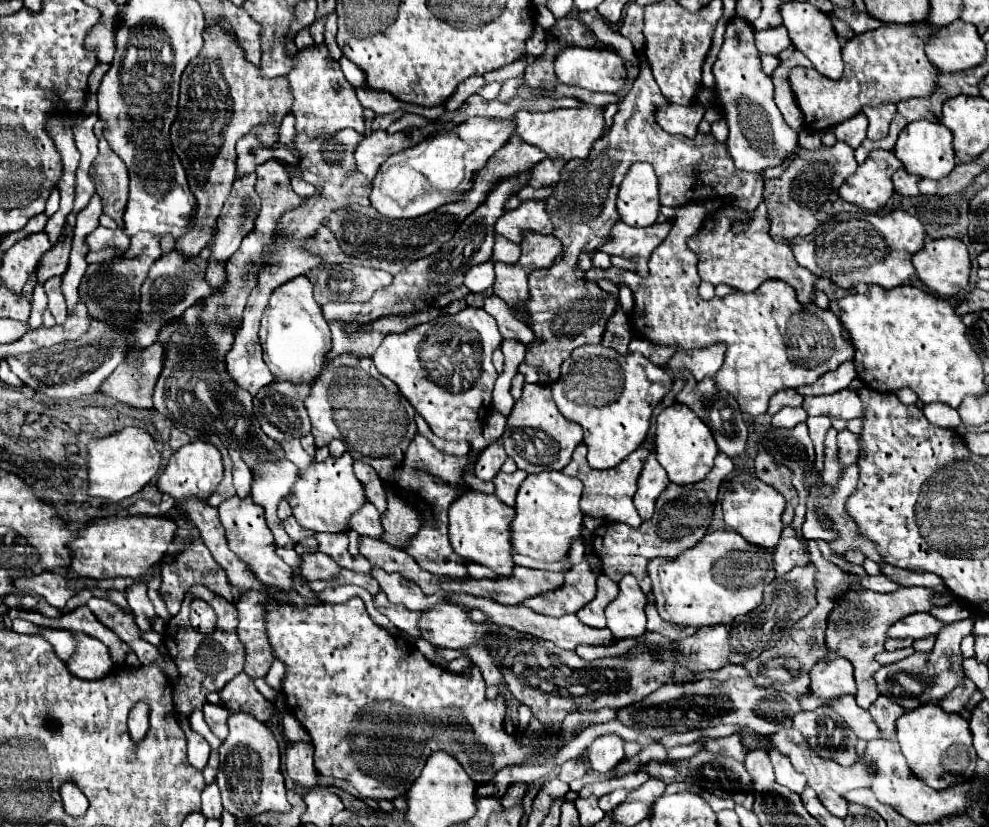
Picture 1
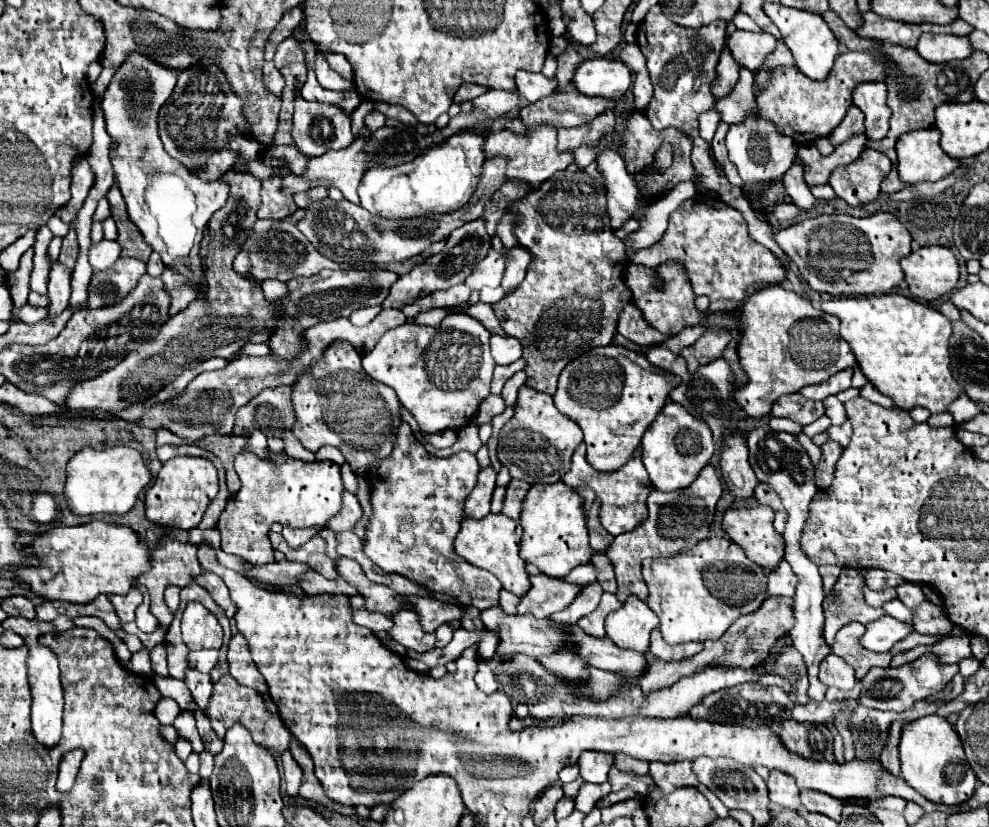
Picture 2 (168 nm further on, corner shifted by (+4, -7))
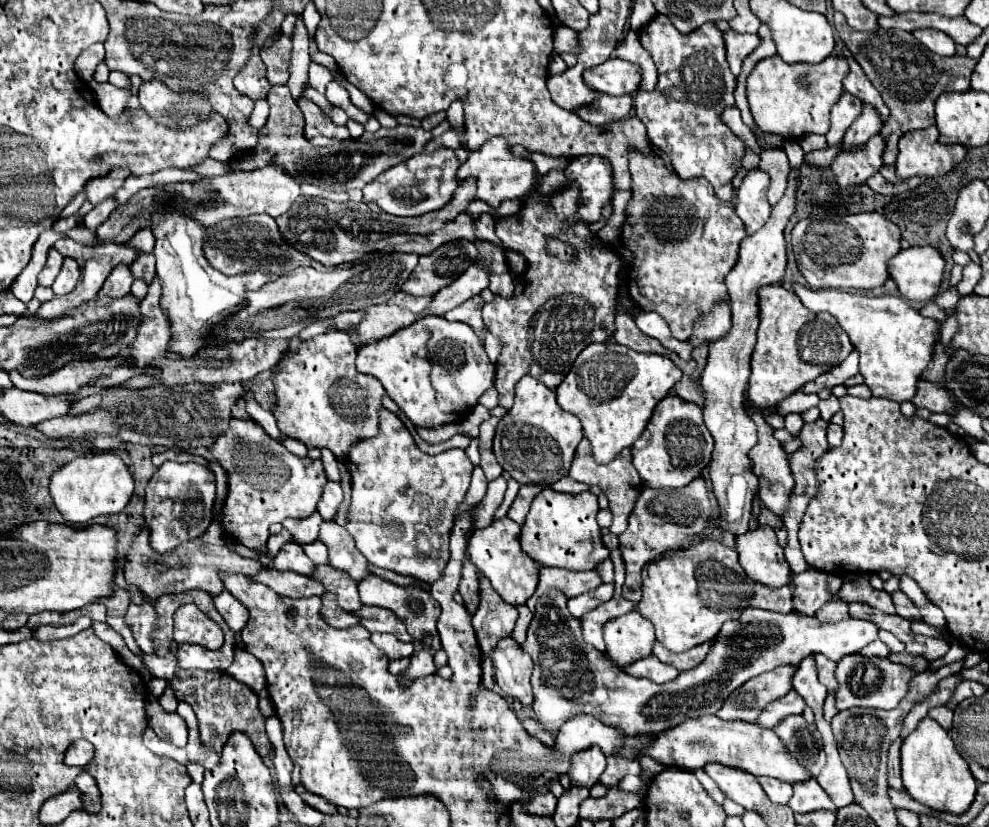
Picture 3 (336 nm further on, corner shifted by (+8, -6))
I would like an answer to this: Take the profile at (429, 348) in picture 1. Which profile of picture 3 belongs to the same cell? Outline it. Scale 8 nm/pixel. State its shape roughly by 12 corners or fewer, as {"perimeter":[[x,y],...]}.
{"perimeter":[[424,316],[362,346],[424,428],[464,420],[496,370],[470,326]]}

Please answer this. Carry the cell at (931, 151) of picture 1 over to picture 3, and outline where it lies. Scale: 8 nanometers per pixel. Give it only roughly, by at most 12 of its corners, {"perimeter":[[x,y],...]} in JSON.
{"perimeter":[[938,128],[900,138],[896,174],[944,176],[966,156]]}

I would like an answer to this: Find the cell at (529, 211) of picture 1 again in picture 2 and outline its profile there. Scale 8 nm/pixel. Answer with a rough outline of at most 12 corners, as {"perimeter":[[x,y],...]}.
{"perimeter":[[490,249],[464,283],[472,291],[498,287],[506,253]]}

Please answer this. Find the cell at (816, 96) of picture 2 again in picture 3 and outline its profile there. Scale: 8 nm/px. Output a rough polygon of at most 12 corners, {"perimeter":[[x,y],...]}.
{"perimeter":[[846,58],[760,60],[748,76],[758,128],[826,134]]}

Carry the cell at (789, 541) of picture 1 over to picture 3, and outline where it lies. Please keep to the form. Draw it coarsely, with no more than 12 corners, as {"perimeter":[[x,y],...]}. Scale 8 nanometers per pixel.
{"perimeter":[[760,586],[750,606],[792,612],[792,590]]}

